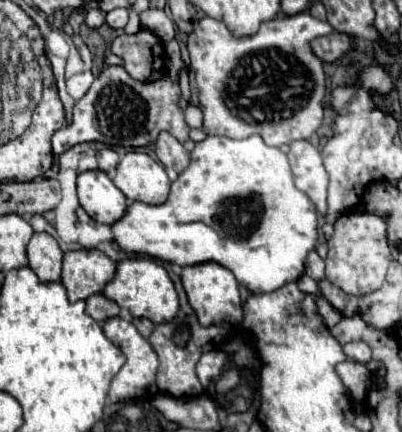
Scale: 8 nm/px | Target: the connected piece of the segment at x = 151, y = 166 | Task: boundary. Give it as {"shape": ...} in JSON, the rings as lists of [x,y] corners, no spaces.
{"shape":[[[142,148],[129,150],[121,163],[117,165],[117,173],[115,173],[115,179],[113,183],[123,191],[123,195],[127,197],[129,203],[135,203],[135,201],[141,201],[141,203],[147,203],[147,205],[161,205],[165,203],[169,197],[171,183],[177,181],[181,173],[177,173],[175,169],[166,168],[159,159],[152,158],[146,152],[142,151]]]}

